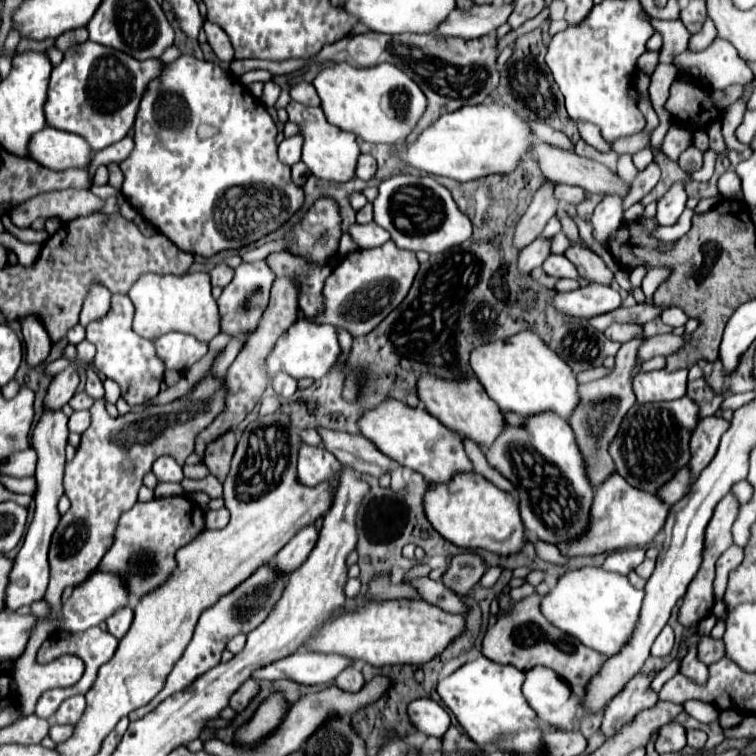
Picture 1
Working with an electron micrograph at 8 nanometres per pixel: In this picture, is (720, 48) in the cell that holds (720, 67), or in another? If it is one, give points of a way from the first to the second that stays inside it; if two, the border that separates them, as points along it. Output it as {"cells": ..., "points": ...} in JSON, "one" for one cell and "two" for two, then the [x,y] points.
{"cells":"one","points":[[719,58]]}

